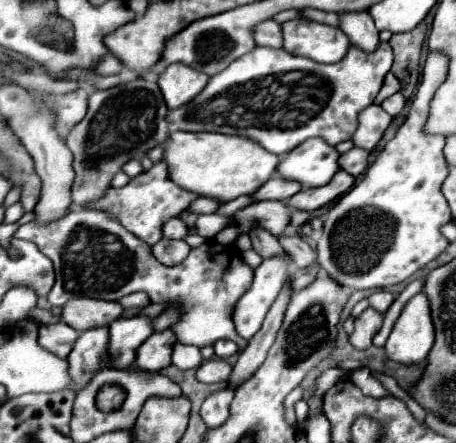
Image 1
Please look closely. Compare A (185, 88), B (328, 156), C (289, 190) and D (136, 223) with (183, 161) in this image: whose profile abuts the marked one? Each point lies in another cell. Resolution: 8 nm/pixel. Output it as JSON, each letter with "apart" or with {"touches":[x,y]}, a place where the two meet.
{"A":"apart","B":{"touches":[278,165]},"C":{"touches":[262,185]},"D":{"touches":[176,183]}}

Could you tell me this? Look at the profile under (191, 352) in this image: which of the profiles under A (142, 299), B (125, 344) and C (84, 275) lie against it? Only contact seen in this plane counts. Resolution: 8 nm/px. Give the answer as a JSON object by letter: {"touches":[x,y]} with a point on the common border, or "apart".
{"A":"apart","B":"apart","C":{"touches":[189,344]}}

